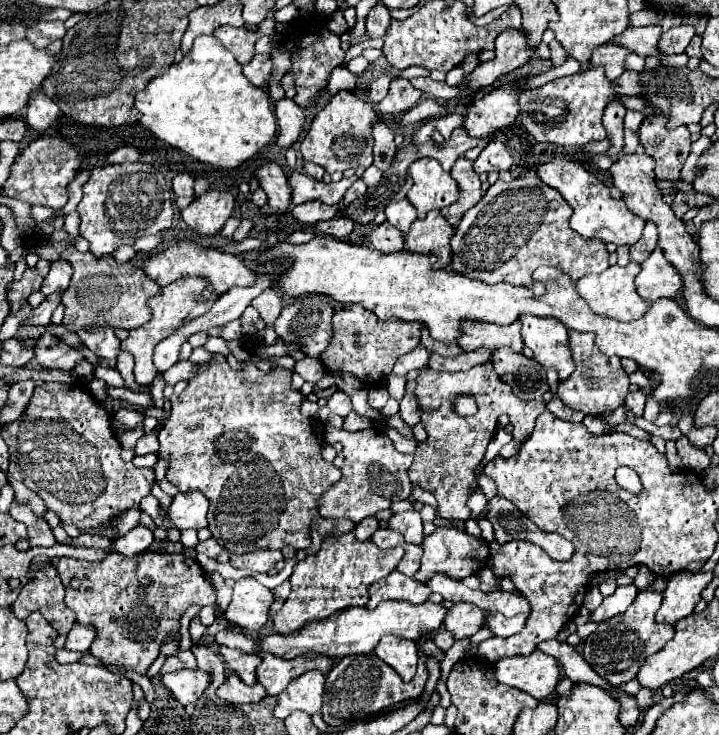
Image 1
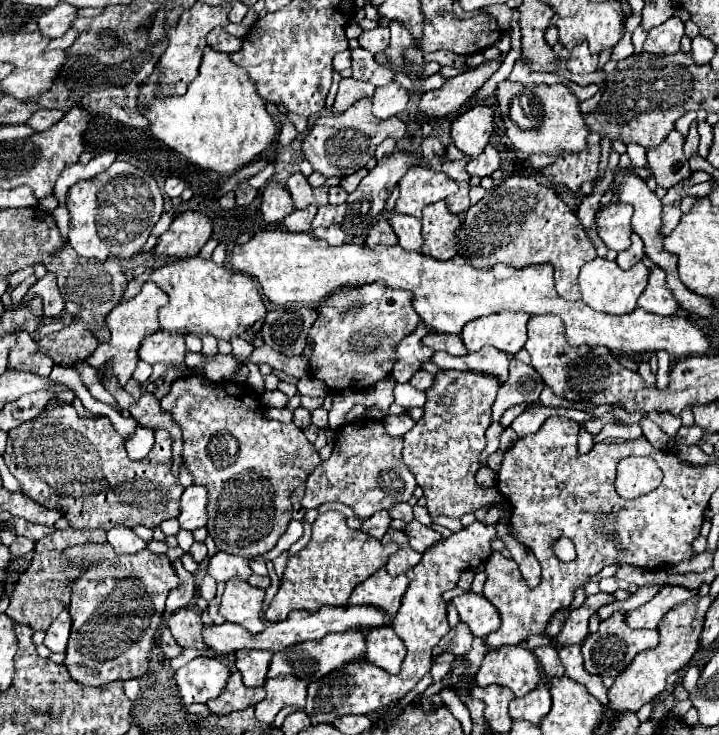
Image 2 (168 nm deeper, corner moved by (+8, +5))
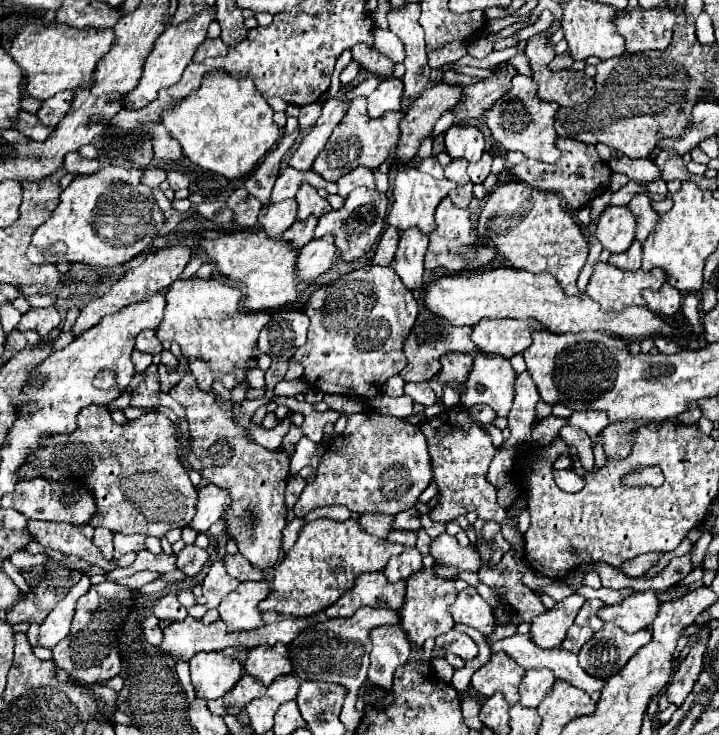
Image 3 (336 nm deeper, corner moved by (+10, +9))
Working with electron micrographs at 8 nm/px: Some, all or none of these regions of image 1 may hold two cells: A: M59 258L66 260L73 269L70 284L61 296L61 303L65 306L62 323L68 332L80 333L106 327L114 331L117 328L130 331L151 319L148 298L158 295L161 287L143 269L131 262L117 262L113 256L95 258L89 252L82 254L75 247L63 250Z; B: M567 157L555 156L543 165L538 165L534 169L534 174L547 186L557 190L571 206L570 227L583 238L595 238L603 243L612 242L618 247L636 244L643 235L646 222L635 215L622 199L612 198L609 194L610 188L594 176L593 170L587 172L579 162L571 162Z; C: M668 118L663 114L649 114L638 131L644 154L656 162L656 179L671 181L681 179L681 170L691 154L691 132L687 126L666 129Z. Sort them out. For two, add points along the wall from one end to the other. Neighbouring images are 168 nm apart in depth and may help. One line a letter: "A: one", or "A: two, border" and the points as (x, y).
A: one
B: one
C: one

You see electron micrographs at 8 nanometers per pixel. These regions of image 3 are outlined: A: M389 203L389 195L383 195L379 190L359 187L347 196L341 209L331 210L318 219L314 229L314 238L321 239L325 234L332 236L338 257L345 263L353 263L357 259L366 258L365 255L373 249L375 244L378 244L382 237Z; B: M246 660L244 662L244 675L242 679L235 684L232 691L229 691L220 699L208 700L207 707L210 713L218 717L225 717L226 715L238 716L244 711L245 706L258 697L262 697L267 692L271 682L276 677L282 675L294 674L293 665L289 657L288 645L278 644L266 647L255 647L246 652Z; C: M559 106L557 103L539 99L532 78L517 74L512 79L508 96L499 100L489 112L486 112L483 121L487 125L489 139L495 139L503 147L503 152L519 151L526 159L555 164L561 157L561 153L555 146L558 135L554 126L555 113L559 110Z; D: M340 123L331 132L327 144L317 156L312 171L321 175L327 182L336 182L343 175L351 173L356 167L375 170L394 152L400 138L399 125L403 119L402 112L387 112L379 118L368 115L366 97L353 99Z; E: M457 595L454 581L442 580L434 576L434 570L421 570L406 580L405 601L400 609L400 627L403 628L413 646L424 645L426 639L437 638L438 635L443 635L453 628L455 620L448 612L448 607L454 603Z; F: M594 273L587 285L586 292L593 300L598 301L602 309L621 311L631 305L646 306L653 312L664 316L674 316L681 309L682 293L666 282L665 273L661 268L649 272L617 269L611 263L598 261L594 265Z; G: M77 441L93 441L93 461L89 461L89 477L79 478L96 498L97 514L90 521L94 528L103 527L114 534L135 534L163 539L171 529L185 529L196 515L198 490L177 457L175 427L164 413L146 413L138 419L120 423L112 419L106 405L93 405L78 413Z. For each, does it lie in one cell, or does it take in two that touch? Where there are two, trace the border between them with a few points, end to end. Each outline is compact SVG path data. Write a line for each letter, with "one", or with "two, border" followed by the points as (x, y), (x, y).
A: one
B: two, border (245, 674), (255, 676), (268, 687)
C: one
D: one
E: one
F: two, border (665, 283), (656, 290), (646, 289), (642, 293), (646, 305)
G: one

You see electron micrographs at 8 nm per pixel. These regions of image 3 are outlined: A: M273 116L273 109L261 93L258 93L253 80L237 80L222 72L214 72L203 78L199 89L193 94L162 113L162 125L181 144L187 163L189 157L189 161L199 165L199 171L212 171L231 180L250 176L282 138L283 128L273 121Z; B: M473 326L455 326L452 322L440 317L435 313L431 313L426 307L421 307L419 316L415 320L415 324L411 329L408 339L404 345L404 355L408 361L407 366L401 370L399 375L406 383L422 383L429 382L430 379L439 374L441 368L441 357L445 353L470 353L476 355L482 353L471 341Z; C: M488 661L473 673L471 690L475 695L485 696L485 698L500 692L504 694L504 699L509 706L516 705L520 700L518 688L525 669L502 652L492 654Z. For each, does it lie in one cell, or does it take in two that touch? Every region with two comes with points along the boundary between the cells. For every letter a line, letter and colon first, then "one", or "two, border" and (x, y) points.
A: one
B: one
C: one

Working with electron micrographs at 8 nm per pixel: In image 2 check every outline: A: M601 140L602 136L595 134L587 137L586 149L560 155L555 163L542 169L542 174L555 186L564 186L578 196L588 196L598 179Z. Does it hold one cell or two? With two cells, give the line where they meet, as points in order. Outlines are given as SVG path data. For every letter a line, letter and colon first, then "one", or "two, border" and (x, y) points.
A: one

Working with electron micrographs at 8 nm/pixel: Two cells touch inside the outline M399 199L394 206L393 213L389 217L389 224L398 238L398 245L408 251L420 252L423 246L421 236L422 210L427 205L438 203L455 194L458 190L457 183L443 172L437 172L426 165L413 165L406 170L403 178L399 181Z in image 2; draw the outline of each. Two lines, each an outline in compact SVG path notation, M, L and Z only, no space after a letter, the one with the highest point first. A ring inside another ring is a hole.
M413 165L406 170L403 178L399 181L399 199L397 199L394 210L405 215L422 218L422 210L427 205L438 203L455 194L458 190L457 183L443 172L437 172L426 165Z
M392 210L392 212L388 221L398 238L398 245L408 251L420 252L423 246L422 221L412 215L399 213L397 210Z

